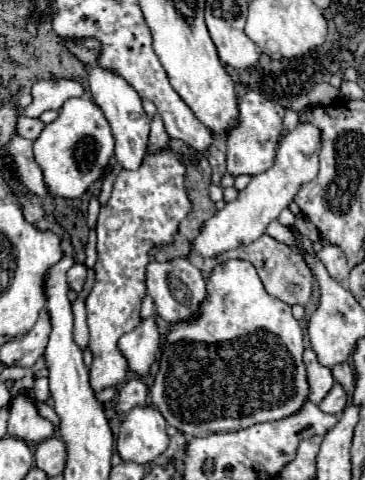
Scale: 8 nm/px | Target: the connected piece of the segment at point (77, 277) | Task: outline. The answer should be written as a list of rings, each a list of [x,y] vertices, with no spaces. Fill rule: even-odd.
[[[73,264],[73,266],[71,266],[71,270],[67,272],[69,288],[71,288],[71,290],[75,290],[77,294],[83,290],[85,278],[87,278],[87,268],[85,268],[83,264]]]

